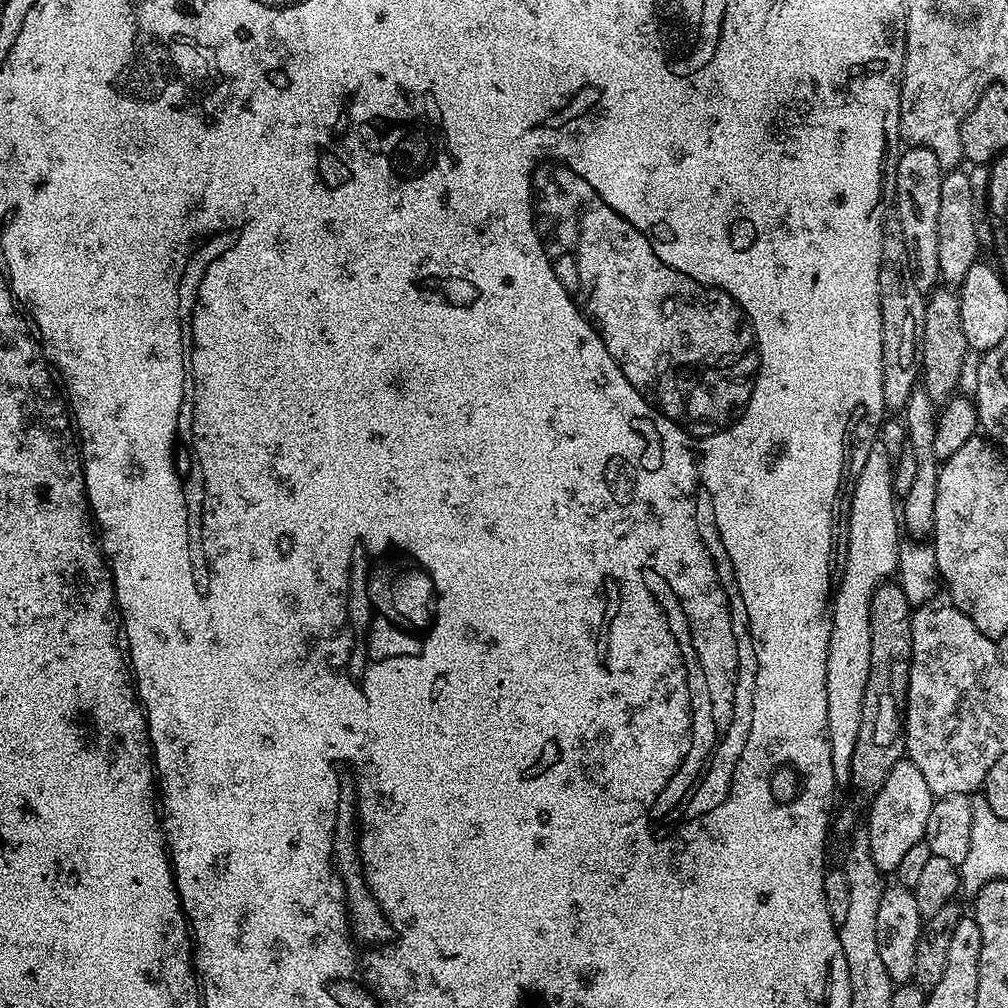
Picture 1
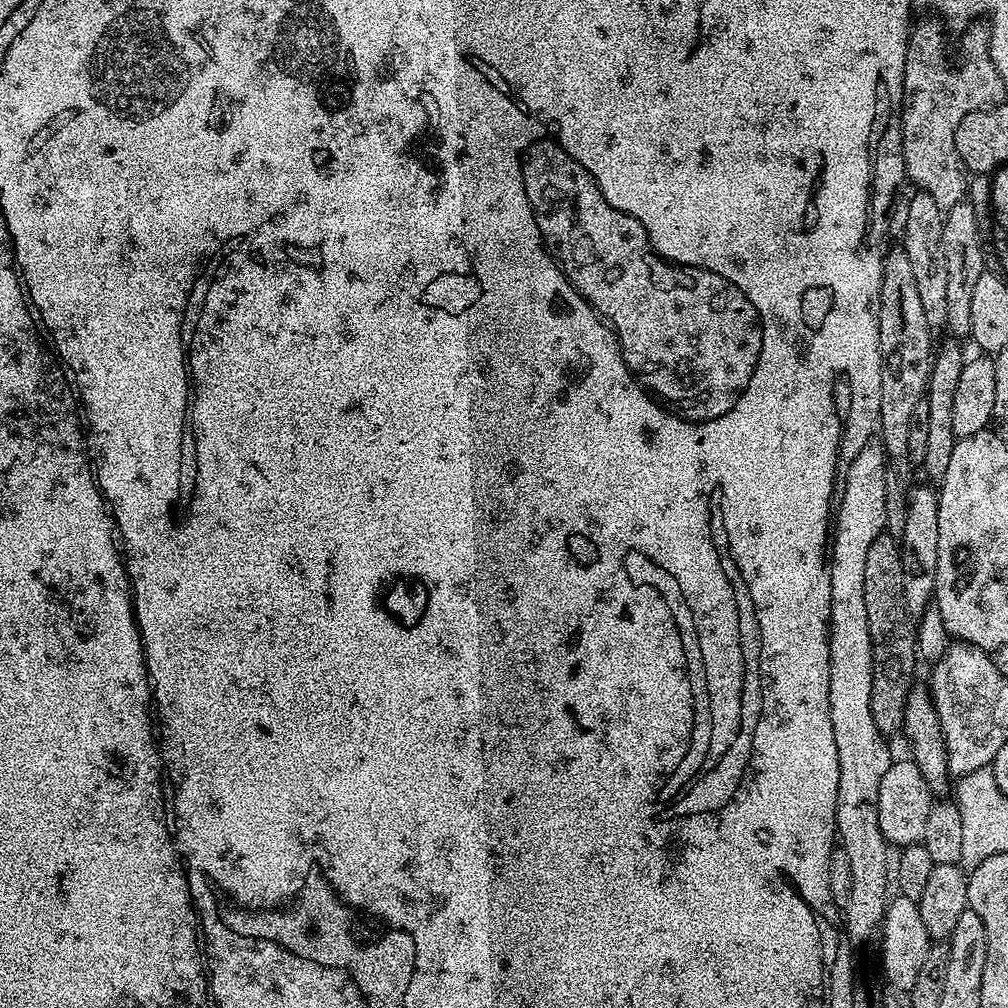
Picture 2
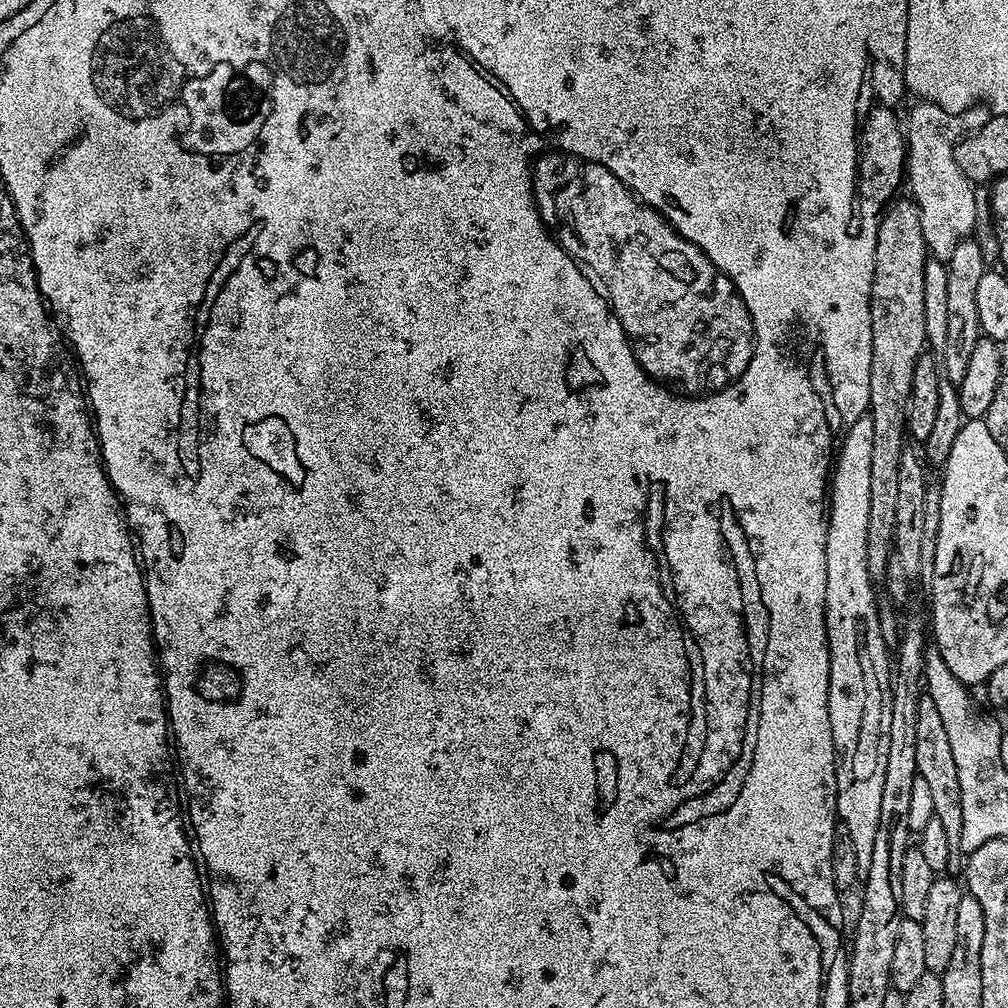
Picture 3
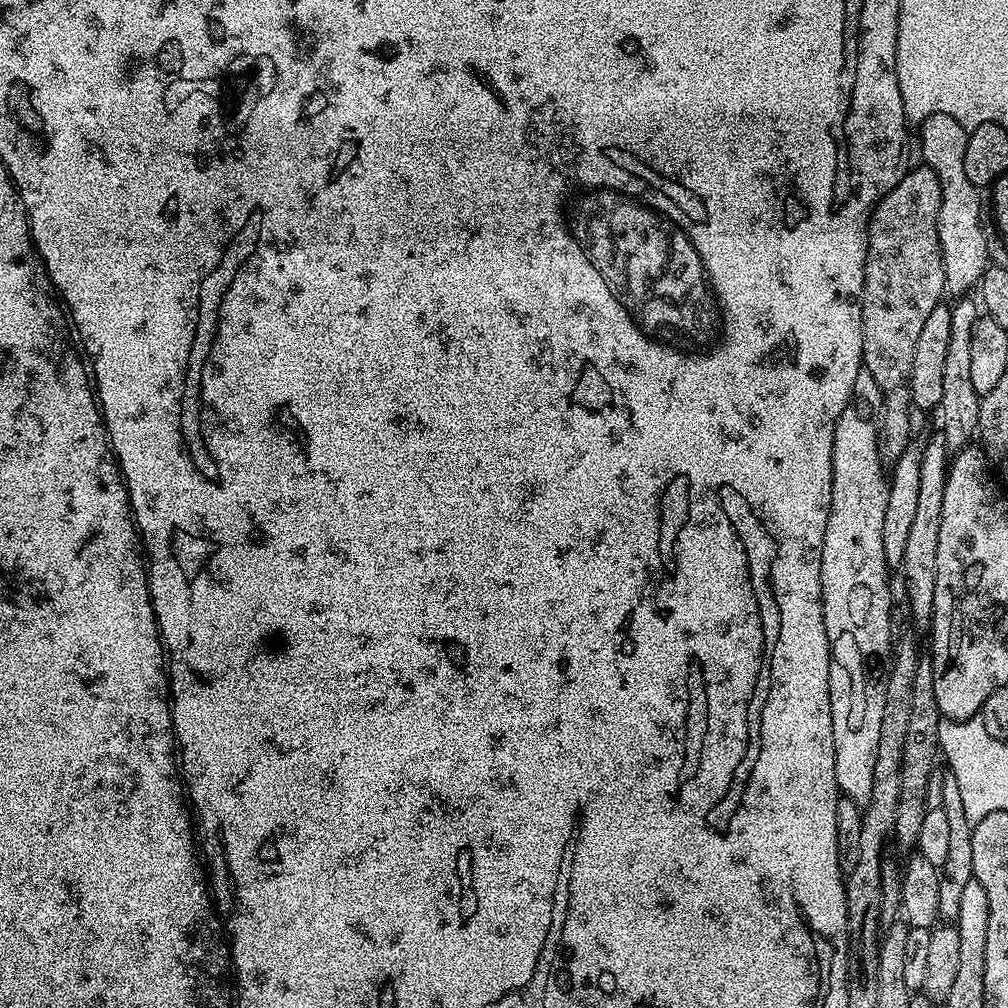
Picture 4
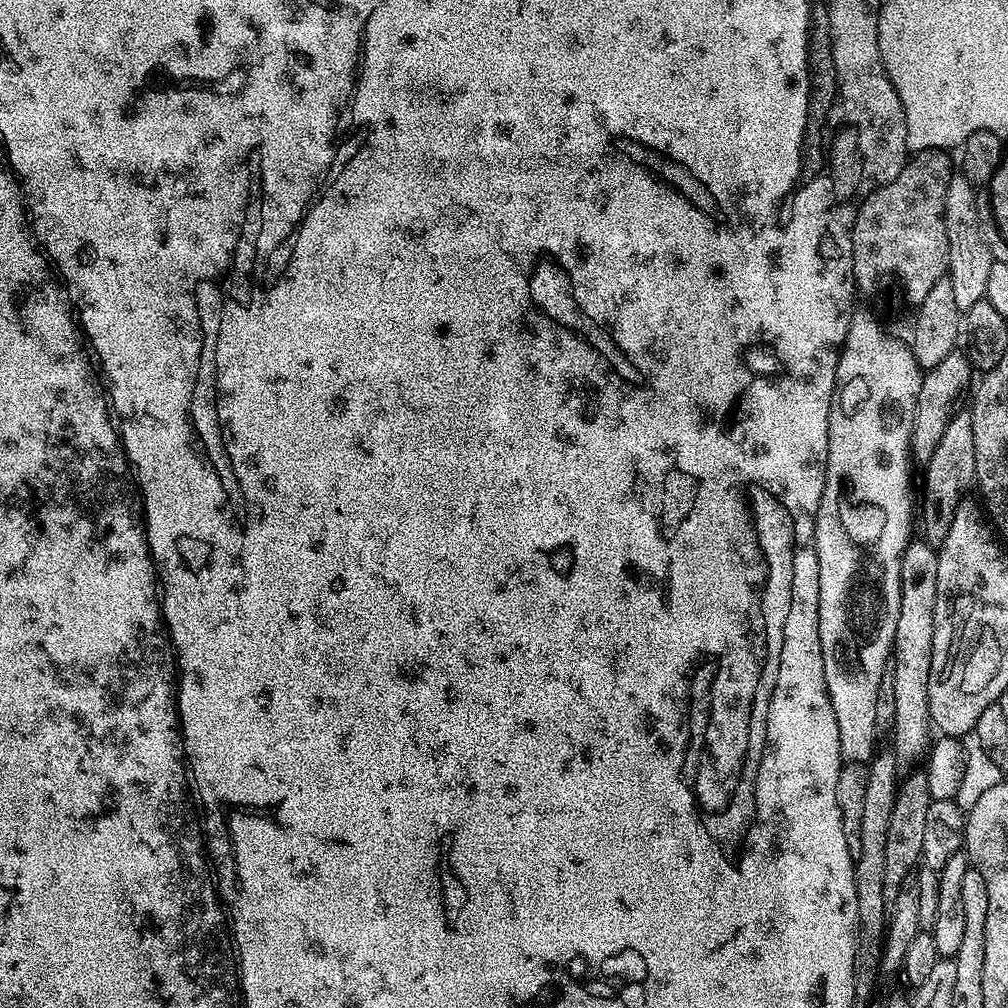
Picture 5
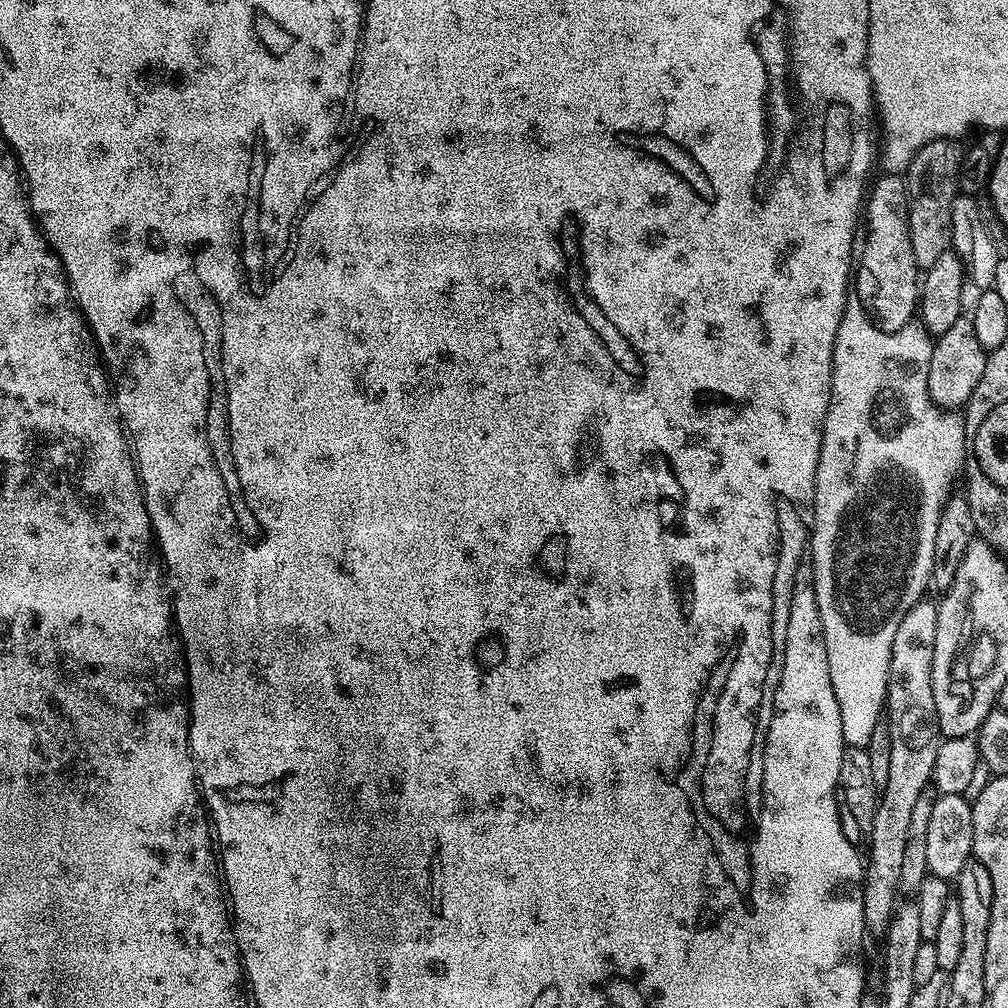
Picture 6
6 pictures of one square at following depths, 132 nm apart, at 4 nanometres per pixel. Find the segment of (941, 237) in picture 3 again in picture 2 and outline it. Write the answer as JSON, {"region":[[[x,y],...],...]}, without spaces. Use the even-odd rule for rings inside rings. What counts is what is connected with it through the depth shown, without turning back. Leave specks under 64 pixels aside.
{"region":[[[939,19],[918,20],[908,34],[904,67],[904,99],[900,109],[904,170],[907,179],[913,180],[919,191],[930,194],[930,198],[940,209],[947,210],[961,203],[968,195],[970,173],[958,154],[958,146],[954,146],[954,134],[958,130],[958,122],[962,122],[966,114],[1005,103],[1006,85],[1002,82],[988,53],[988,32],[983,27],[965,34],[964,41],[960,44],[960,57],[957,58],[956,64],[952,64],[951,58],[948,57],[948,40],[944,37],[945,25]]]}

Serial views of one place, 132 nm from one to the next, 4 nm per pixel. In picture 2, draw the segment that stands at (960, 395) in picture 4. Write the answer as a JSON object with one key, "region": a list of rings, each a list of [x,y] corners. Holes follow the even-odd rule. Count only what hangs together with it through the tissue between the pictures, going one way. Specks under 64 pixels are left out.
{"region":[[[967,202],[956,204],[943,213],[942,250],[946,254],[946,322],[947,331],[956,338],[971,337],[970,330],[970,301],[974,295],[974,285],[982,278],[984,270],[984,244],[978,234],[978,218],[974,218],[974,206]]]}

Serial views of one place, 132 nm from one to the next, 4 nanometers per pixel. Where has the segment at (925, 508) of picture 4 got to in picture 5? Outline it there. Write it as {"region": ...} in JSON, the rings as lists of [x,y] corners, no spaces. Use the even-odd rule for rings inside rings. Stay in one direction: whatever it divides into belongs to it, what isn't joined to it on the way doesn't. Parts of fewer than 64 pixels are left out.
{"region":[[[923,538],[913,539],[900,555],[900,605],[898,630],[894,630],[892,655],[895,658],[895,713],[890,735],[901,761],[912,760],[929,747],[930,662],[934,650],[934,606],[938,590],[938,552]]]}

